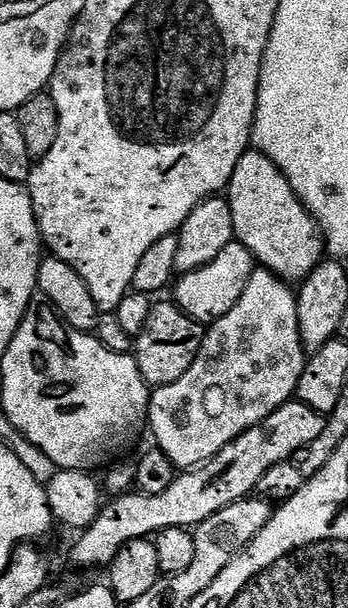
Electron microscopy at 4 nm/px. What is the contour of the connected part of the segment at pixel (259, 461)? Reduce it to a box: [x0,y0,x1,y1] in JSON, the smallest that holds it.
[69,399,326,569]

